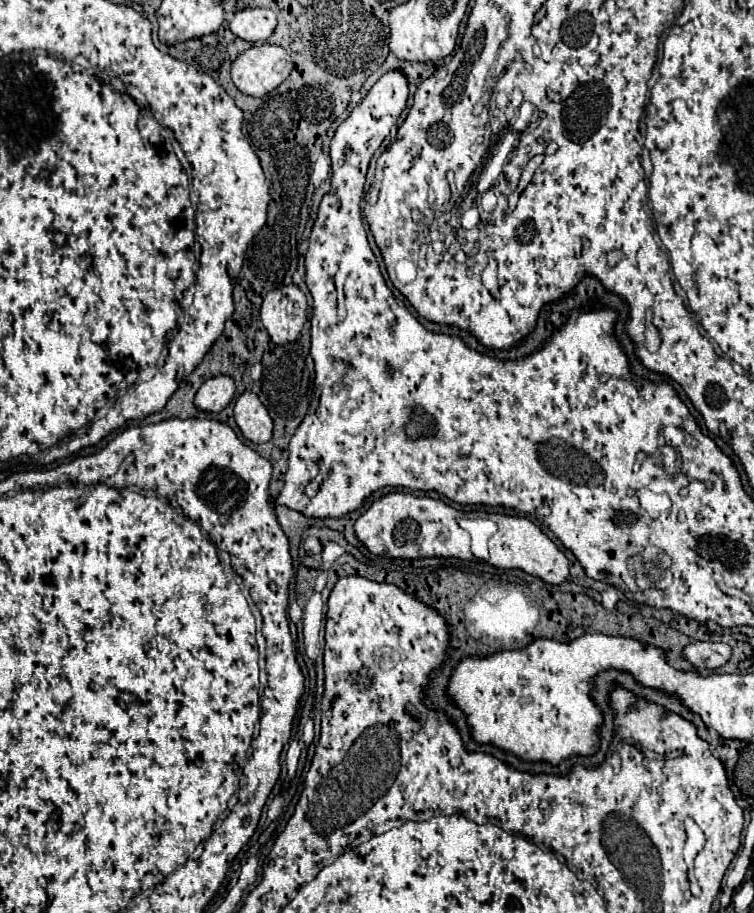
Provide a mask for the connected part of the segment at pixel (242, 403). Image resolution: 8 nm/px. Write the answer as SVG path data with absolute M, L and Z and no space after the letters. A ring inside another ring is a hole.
M244 392L234 404L234 420L242 436L250 442L268 442L272 438L272 418L256 394Z

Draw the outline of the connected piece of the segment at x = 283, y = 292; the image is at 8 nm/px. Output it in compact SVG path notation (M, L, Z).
M294 284L268 292L262 302L260 318L274 344L296 342L308 320L304 292Z

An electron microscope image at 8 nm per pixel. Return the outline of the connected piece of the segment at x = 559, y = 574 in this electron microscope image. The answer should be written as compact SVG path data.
M492 514L498 524L498 532L494 534L494 550L490 550L490 564L496 568L520 568L532 576L542 578L548 584L562 584L568 578L568 558L558 550L558 546L530 520L520 516Z

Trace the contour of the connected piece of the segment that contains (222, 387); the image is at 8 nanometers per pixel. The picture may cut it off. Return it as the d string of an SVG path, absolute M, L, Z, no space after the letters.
M214 376L206 380L194 398L194 406L204 412L224 410L234 396L234 380L230 376Z

